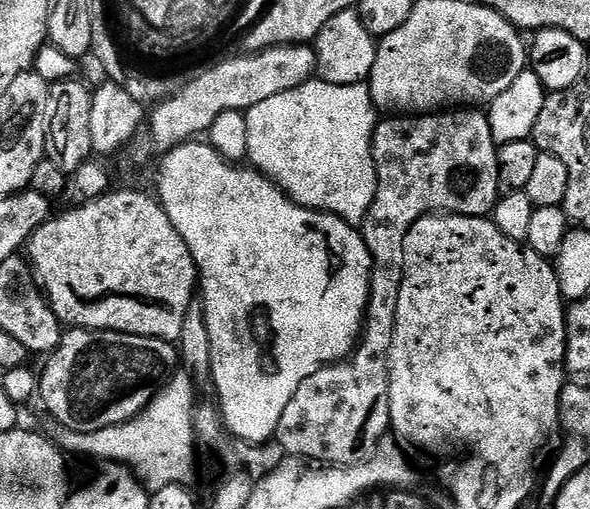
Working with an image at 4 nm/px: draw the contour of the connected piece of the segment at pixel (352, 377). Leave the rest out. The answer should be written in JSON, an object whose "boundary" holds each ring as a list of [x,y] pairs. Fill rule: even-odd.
{"boundary":[[[446,109],[440,113],[397,115],[396,117],[382,118],[378,122],[377,128],[373,130],[373,163],[377,166],[377,188],[375,189],[375,201],[371,205],[363,224],[365,244],[373,258],[373,281],[369,290],[369,308],[365,311],[363,334],[359,340],[359,346],[348,359],[343,359],[340,363],[330,363],[318,367],[315,373],[311,373],[311,377],[307,377],[303,381],[303,385],[299,385],[299,389],[295,389],[295,397],[291,397],[291,401],[287,401],[287,409],[283,409],[283,417],[277,419],[277,434],[275,436],[275,443],[278,443],[285,450],[286,456],[316,461],[321,465],[352,465],[372,455],[377,450],[377,444],[386,438],[391,427],[389,421],[389,414],[391,413],[391,405],[389,404],[389,350],[395,333],[395,309],[399,309],[399,289],[403,285],[403,241],[407,237],[411,225],[415,225],[415,221],[419,221],[424,215],[430,213],[488,216],[496,207],[498,198],[503,191],[499,177],[499,161],[497,160],[498,146],[493,140],[489,116],[481,109]]]}

